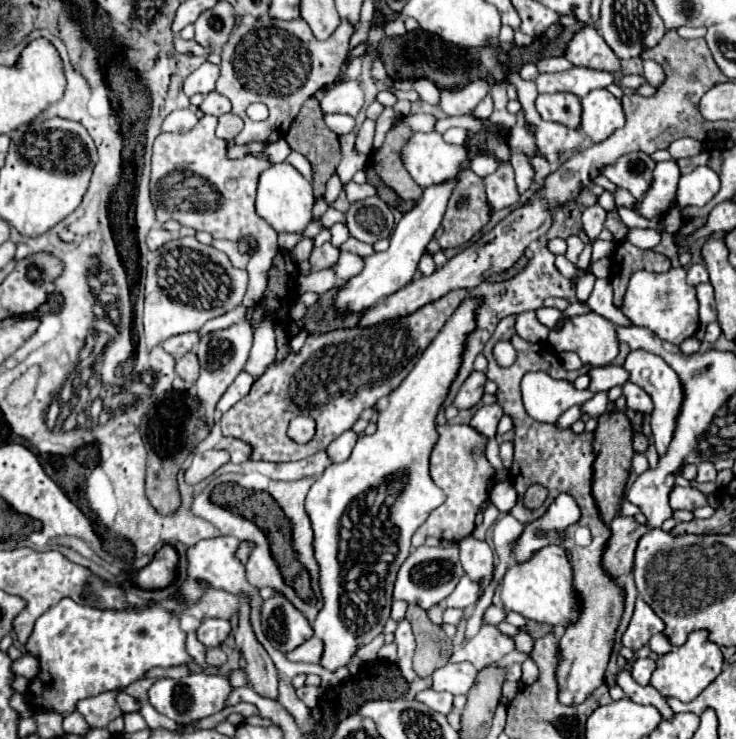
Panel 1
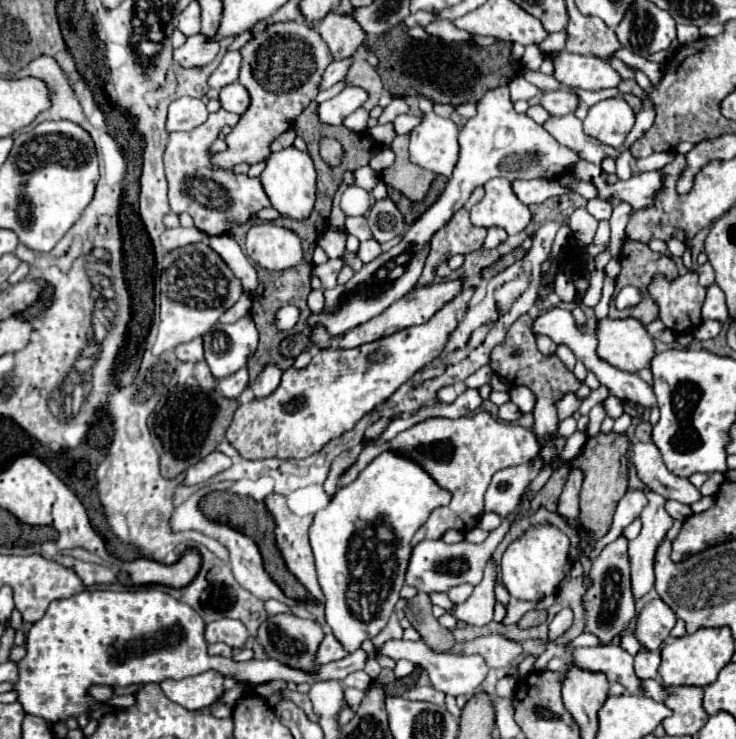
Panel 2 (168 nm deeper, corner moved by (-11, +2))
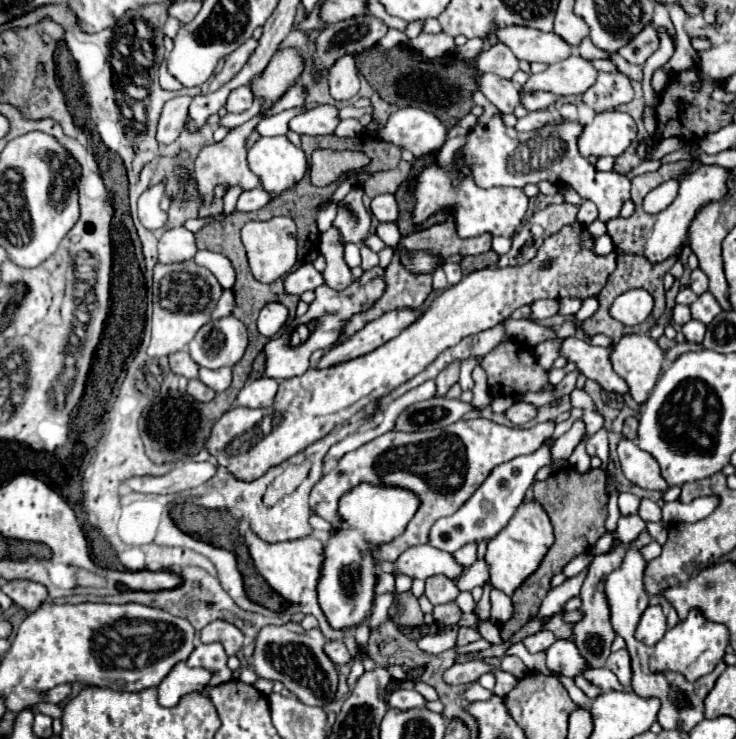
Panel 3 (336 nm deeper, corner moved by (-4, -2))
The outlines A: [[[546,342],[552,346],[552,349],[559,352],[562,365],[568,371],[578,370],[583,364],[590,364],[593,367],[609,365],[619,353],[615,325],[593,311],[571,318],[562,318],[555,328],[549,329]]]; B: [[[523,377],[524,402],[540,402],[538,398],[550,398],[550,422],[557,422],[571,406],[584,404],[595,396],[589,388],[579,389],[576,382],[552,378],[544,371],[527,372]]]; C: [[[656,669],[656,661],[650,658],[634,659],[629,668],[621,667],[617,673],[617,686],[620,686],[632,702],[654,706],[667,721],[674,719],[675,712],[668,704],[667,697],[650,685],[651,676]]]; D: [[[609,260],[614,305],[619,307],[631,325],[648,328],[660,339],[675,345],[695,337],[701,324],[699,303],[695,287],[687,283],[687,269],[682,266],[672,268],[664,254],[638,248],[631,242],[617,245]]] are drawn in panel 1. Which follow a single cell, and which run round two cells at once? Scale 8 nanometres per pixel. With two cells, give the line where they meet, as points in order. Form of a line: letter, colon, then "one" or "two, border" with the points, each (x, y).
A: two, border (559, 352), (573, 351), (583, 363)
B: one
C: two, border (629, 667), (630, 675), (638, 683), (649, 685)
D: two, border (670, 266), (666, 271), (662, 272), (638, 269), (627, 281), (620, 306)

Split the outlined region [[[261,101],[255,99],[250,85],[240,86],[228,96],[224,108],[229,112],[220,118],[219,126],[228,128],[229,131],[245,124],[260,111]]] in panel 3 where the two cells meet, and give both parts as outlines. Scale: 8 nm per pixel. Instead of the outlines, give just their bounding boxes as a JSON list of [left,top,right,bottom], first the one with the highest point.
[[223,85,255,113],[219,99,261,131]]

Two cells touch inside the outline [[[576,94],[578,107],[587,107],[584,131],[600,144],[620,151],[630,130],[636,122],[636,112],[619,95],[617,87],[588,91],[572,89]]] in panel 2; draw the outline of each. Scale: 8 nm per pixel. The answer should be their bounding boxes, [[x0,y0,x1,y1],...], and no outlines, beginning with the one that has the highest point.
[[572,87,619,109],[584,95,636,151]]

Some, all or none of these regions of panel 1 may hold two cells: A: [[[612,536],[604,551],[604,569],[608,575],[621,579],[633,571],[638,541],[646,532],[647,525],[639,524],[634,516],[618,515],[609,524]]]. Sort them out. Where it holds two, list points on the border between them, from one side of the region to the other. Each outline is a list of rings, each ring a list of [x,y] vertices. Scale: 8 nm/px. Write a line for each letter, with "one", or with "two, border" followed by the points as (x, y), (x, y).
A: one

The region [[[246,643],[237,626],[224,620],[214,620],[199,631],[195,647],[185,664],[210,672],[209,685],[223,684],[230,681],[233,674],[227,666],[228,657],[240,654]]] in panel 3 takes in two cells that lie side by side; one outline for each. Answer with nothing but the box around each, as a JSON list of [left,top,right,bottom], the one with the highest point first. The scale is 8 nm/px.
[[197,620,247,656],[185,640,233,686]]

